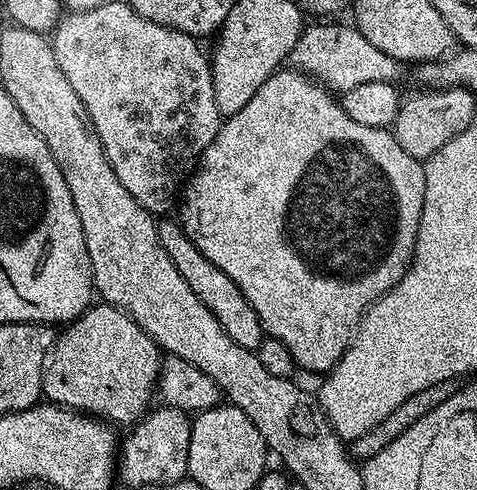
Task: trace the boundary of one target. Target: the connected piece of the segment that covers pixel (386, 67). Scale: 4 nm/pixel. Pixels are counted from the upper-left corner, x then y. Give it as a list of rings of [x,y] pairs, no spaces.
[[[330,22],[316,23],[318,24],[312,27],[309,25],[303,29],[300,38],[290,52],[288,60],[289,63],[293,63],[291,64],[293,67],[299,68],[303,73],[315,76],[321,83],[339,93],[347,92],[354,86],[360,86],[363,82],[393,81],[395,79],[394,76],[400,68],[399,63],[368,42],[357,28],[348,24],[344,26],[342,24],[326,24]]]

